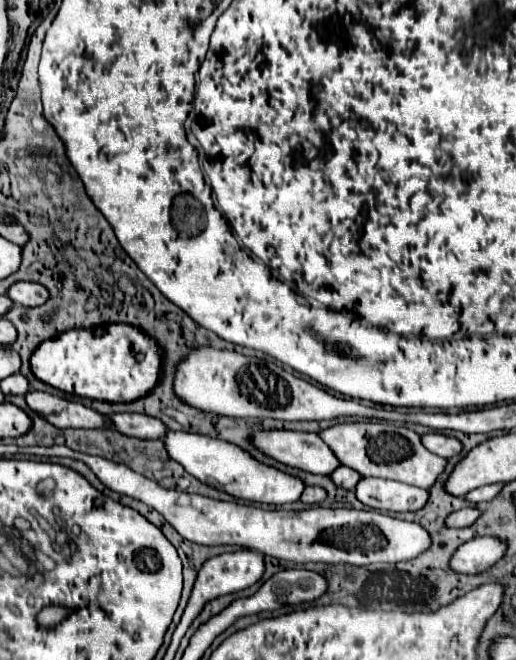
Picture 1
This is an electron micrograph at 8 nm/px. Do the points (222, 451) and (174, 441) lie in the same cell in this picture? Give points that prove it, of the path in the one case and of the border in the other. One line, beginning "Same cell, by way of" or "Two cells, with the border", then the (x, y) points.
Same cell, by way of (198, 450)

